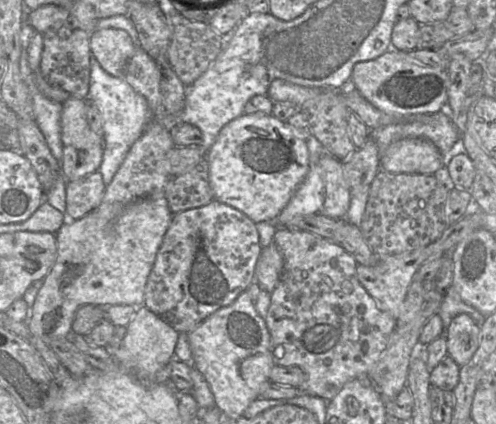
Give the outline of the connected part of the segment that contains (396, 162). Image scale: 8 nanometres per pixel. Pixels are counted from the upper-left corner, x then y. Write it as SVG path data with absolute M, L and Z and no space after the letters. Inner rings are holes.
M399 139L382 152L381 168L390 173L434 175L442 167L439 149L427 139Z

